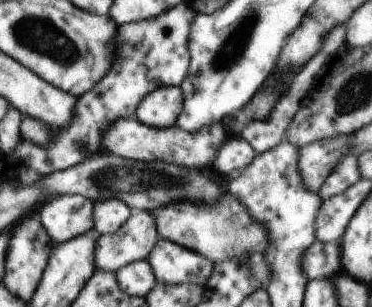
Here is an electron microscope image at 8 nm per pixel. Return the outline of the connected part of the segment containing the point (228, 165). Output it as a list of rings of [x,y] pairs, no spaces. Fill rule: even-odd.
[[[230,137],[218,151],[213,170],[222,175],[245,169],[256,156],[255,150],[241,137]]]

